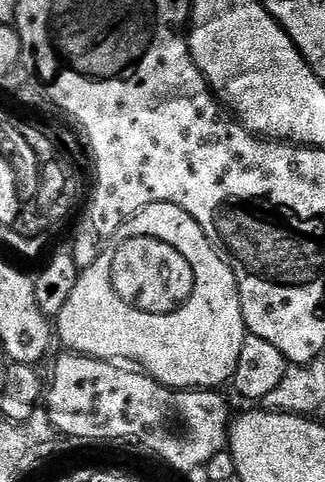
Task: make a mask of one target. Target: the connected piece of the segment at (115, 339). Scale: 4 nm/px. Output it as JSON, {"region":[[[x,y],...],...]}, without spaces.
{"region":[[[155,203],[142,209],[135,217],[127,219],[112,239],[124,237],[144,237],[154,241],[164,239],[176,245],[182,251],[180,255],[190,259],[194,265],[198,277],[194,297],[172,317],[146,317],[130,311],[110,291],[106,279],[112,253],[108,251],[106,255],[104,247],[98,261],[81,270],[76,278],[74,293],[70,293],[70,301],[66,301],[66,305],[62,305],[60,312],[54,316],[54,331],[59,342],[61,339],[68,346],[65,348],[77,355],[127,361],[143,369],[164,389],[191,391],[223,388],[223,383],[227,379],[229,382],[236,374],[238,353],[242,353],[246,338],[240,290],[230,265],[226,265],[210,245],[198,221],[194,221],[190,213],[178,209],[178,205]]]}

